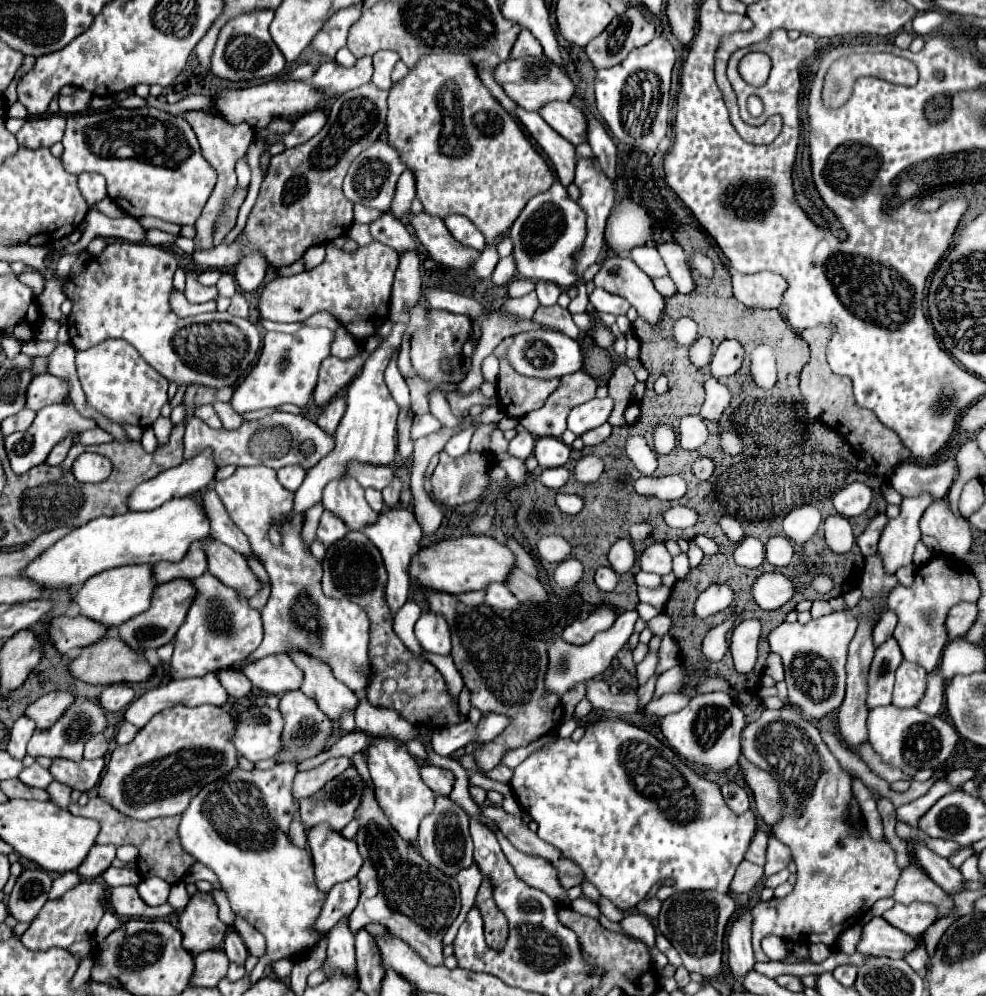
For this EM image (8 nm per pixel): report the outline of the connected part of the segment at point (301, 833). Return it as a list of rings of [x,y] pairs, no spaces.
[[[292,821],[290,825],[290,841],[294,841],[294,845],[298,847],[306,847],[306,827],[302,825],[302,821]]]

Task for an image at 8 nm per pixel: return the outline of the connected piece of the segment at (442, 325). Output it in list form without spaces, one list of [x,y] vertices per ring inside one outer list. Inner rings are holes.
[[[434,309],[434,311],[430,311],[430,321],[432,321],[430,329],[416,333],[412,339],[412,347],[410,347],[412,365],[414,365],[416,373],[420,375],[416,379],[408,379],[408,387],[412,393],[412,411],[416,415],[428,413],[428,393],[436,391],[438,383],[444,383],[444,381],[460,383],[464,379],[460,367],[462,367],[462,345],[466,341],[462,341],[462,337],[466,337],[466,331],[470,331],[470,319],[464,315],[454,315],[448,311],[436,311]],[[446,357],[450,357],[454,361],[454,373],[452,375],[446,375],[440,369],[440,361]]]

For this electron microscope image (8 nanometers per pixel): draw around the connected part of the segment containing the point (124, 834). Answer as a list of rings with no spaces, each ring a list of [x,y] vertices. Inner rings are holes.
[[[92,797],[88,801],[88,805],[80,807],[78,803],[70,803],[68,811],[74,815],[82,815],[82,817],[92,817],[98,819],[102,829],[98,835],[96,843],[112,843],[116,847],[120,845],[136,845],[140,855],[138,855],[138,865],[144,869],[140,875],[142,877],[162,877],[164,881],[168,881],[170,885],[180,883],[182,877],[190,871],[190,867],[196,863],[196,859],[192,855],[188,855],[180,841],[178,841],[178,825],[180,825],[180,815],[174,817],[162,817],[162,819],[150,819],[150,821],[138,821],[132,819],[124,813],[120,813],[118,809],[114,809],[106,799],[102,797]]]

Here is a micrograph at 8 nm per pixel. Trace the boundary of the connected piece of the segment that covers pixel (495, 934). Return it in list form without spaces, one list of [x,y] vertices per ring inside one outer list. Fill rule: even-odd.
[[[484,877],[482,885],[478,889],[476,905],[484,919],[484,933],[486,933],[488,947],[492,947],[496,951],[502,949],[502,945],[506,943],[506,937],[508,937],[508,921],[506,921],[504,913],[492,901],[492,883],[488,877]]]

